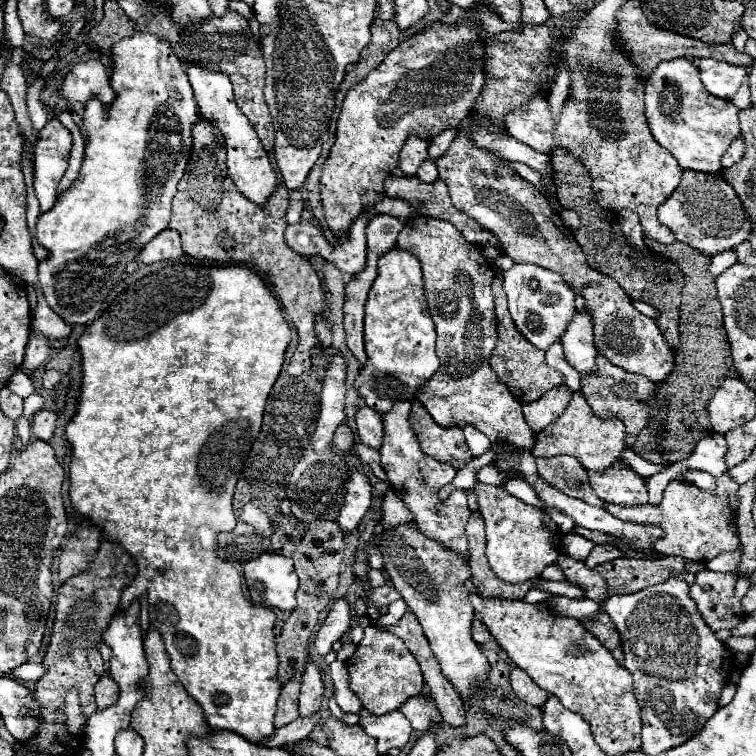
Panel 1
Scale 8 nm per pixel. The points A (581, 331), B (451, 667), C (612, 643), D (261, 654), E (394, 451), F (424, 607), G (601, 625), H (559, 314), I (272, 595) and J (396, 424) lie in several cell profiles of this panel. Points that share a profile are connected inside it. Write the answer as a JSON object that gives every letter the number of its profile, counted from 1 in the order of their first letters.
{"A":1,"B":2,"C":3,"D":4,"E":5,"F":2,"G":3,"H":6,"I":7,"J":5}

